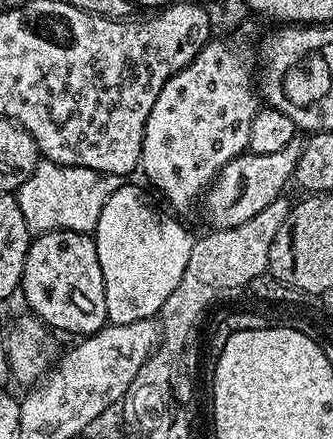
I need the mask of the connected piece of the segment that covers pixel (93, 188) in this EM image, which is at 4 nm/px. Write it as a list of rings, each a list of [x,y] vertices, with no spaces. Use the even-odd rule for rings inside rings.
[[[39,163],[32,175],[28,175],[28,179],[24,179],[22,186],[16,190],[16,196],[20,203],[20,215],[24,215],[24,223],[31,234],[48,231],[93,234],[104,203],[123,184],[123,178],[116,173],[97,173],[88,167],[75,165]]]

